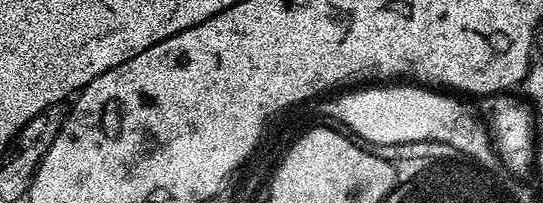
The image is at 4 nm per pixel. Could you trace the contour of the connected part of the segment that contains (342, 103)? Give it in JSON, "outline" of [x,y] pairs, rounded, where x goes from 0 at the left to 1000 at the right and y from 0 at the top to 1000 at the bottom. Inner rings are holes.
{"outline":[[[788,424],[759,429],[766,433],[670,433],[665,453],[641,453],[622,478],[606,522],[604,552],[621,591],[621,616],[635,611],[626,621],[650,675],[665,695],[678,690],[670,700],[680,714],[746,709],[779,690],[814,700],[838,739],[853,734],[882,773],[891,823],[912,818],[915,778],[906,744],[906,695],[899,685],[899,655],[871,537],[867,552],[858,517],[845,512],[838,468]]]}

